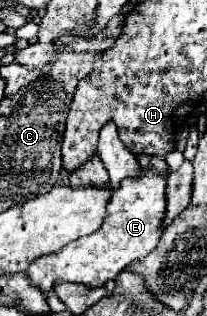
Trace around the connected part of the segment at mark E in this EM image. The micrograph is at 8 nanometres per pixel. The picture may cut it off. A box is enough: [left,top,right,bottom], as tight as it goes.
[26,169,170,291]

